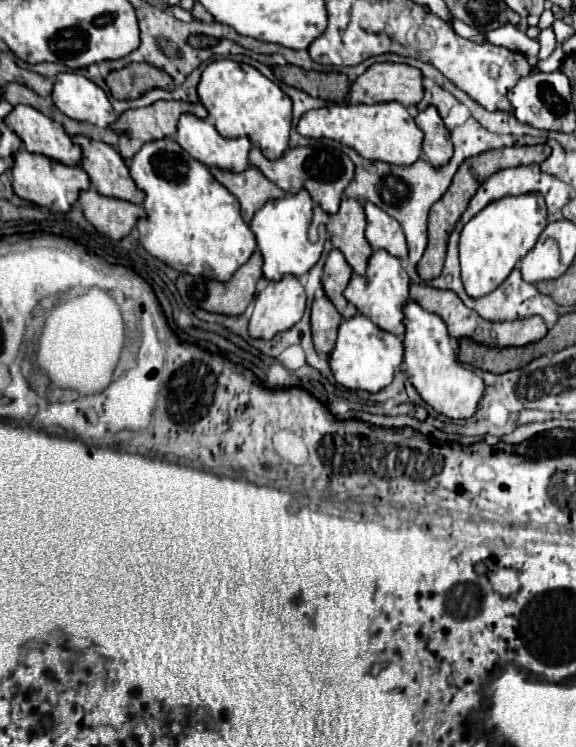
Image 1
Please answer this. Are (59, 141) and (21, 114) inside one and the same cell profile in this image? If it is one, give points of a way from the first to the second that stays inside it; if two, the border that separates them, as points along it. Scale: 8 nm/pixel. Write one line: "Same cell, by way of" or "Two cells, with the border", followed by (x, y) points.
Same cell, by way of (60, 137), (36, 118)

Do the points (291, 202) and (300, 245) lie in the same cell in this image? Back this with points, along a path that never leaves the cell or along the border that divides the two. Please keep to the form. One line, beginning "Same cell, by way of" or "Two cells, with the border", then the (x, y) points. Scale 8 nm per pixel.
Same cell, by way of (287, 223), (292, 233)

